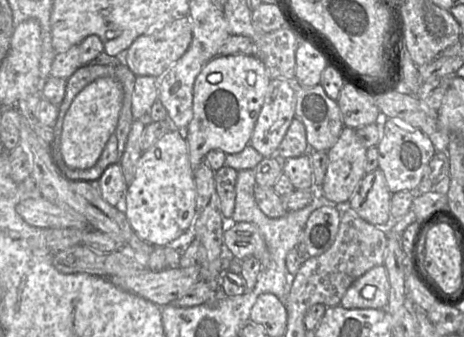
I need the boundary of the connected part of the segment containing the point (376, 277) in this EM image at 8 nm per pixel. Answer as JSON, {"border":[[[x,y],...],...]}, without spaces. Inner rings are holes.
{"border":[[[384,265],[371,268],[346,291],[340,306],[347,309],[386,309],[390,283]]]}

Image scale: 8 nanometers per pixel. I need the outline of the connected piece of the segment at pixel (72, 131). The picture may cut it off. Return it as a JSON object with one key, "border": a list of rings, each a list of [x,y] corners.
{"border":[[[101,77],[81,90],[64,117],[60,139],[60,157],[72,169],[89,169],[100,158],[110,136],[115,132],[123,103],[123,89],[112,77]]]}

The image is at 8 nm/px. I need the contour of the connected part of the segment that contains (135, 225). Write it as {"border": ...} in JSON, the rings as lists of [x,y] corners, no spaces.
{"border":[[[168,131],[144,151],[136,164],[135,176],[122,200],[115,207],[124,212],[134,232],[154,246],[166,246],[188,230],[195,216],[196,190],[194,168],[190,164],[185,133]]]}

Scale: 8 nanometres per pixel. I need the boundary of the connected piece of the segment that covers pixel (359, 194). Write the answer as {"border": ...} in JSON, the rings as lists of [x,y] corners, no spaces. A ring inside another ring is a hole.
{"border":[[[378,168],[365,174],[348,206],[365,221],[375,226],[385,226],[392,220],[391,196],[384,173]]]}

